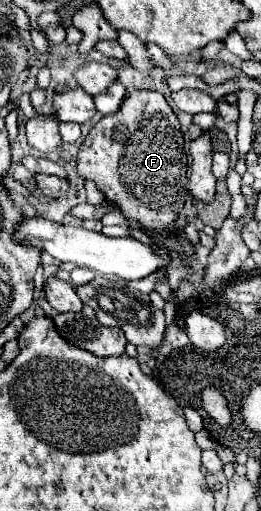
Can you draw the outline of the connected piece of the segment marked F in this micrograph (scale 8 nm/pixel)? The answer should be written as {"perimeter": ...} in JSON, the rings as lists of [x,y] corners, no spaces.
{"perimeter":[[[135,90],[123,100],[117,114],[99,120],[79,146],[77,174],[93,180],[121,214],[143,230],[169,234],[183,212],[187,190],[187,154],[179,120],[159,92]]]}

